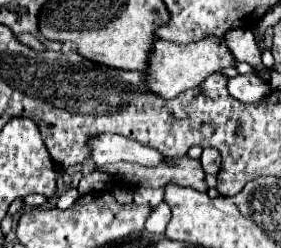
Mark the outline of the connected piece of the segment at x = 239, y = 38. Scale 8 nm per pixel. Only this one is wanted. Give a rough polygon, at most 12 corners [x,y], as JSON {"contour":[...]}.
{"contour":[[233,29],[225,43],[237,61],[263,69],[251,29]]}

